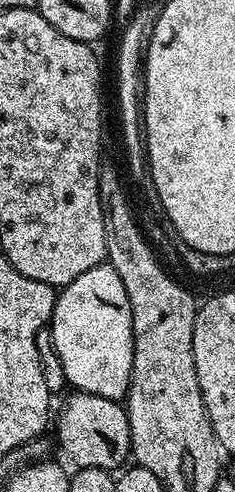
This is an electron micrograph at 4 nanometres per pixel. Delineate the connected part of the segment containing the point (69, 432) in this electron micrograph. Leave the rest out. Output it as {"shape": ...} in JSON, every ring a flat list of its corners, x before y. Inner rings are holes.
{"shape":[[82,390,71,395,75,396,69,397,67,405,59,412,59,444,63,447,64,454,75,463,76,469,105,468,115,470,115,467,123,459,128,459,131,451,131,423,127,421,126,407,122,403]]}

